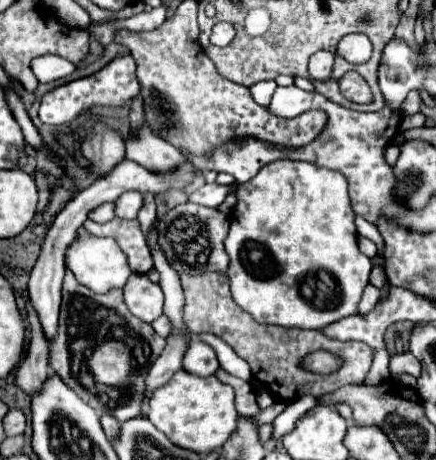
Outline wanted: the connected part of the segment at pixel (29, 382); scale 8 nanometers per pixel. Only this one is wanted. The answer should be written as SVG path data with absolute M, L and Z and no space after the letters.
M30 302L26 304L26 310L28 310L28 322L30 322L30 344L24 360L16 370L16 382L24 392L32 394L42 386L42 382L50 374L50 364L48 364L50 352L48 352L48 340L44 336L38 314Z

